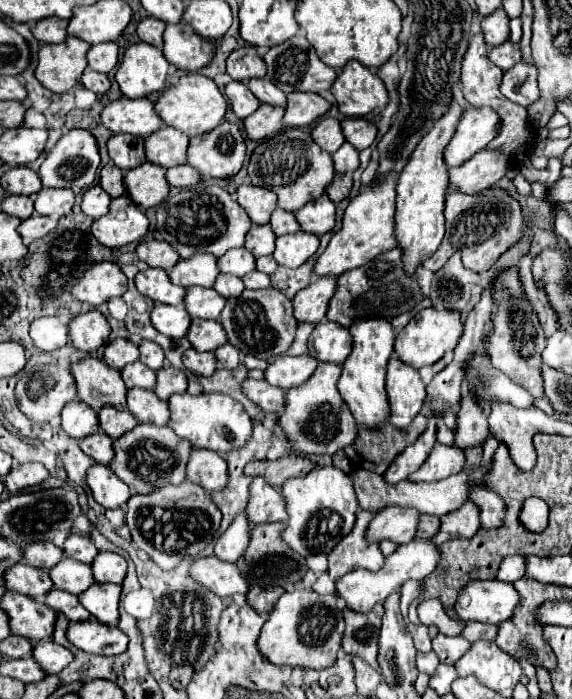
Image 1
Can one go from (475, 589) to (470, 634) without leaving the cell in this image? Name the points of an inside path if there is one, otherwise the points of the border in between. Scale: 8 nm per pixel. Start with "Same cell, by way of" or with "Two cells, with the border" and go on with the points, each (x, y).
Two cells, with the border (465, 623), (474, 621), (491, 625), (499, 625)

